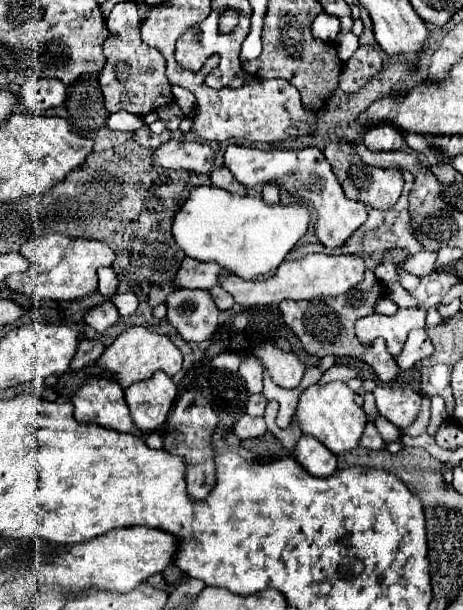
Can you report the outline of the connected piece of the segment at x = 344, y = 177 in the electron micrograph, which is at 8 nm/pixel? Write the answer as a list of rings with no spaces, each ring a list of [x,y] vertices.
[[[331,142],[327,144],[325,148],[325,158],[327,162],[331,164],[331,170],[335,172],[343,192],[347,198],[353,198],[353,200],[359,200],[371,208],[379,208],[379,210],[389,210],[401,190],[403,190],[403,176],[397,168],[375,168],[375,166],[369,166],[365,164],[353,150],[353,146],[349,142]]]

